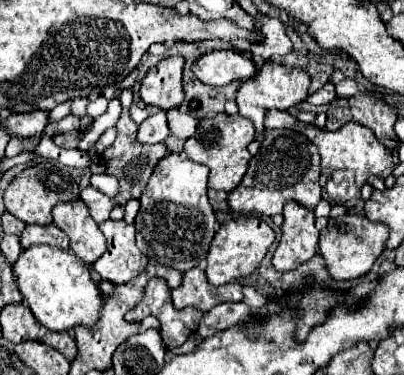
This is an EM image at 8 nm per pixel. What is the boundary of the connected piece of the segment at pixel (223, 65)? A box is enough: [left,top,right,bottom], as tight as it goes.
[191,51,257,87]

